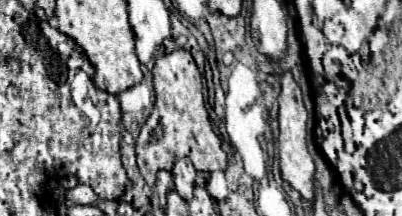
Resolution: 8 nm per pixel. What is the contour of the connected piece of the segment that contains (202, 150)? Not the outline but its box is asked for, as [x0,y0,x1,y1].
[136,49,228,187]

